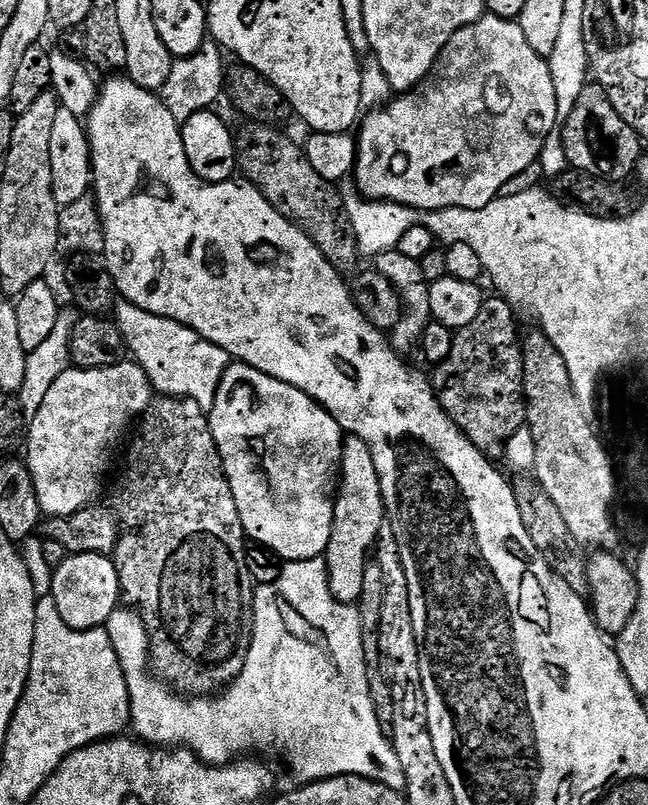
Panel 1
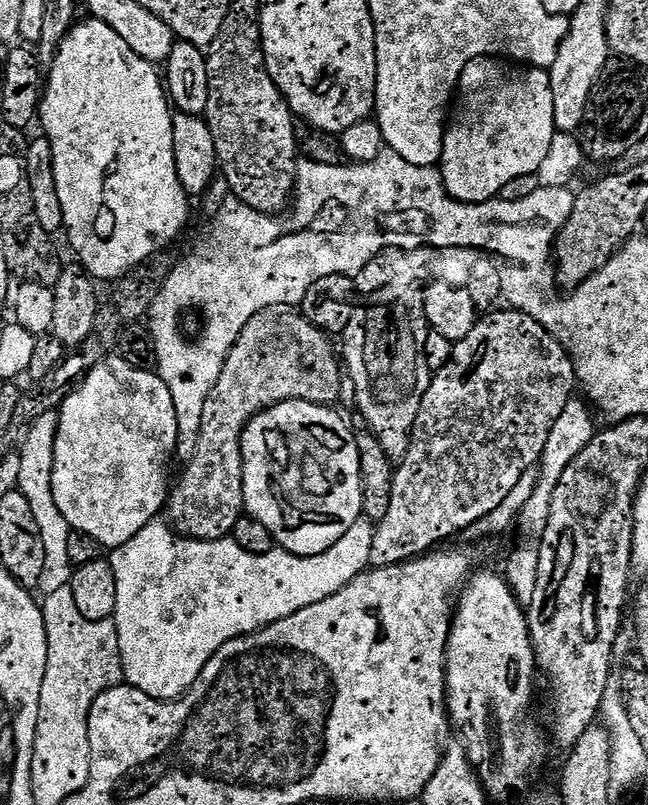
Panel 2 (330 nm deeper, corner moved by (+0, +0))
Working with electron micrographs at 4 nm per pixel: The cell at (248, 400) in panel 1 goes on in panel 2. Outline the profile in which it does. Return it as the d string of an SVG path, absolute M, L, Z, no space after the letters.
M284 400L280 404L275 404L273 408L268 408L265 412L259 412L244 427L242 434L240 449L244 463L244 507L247 515L249 517L252 515L280 543L277 545L283 551L293 552L295 556L317 556L330 550L330 546L334 546L334 542L338 542L338 538L342 538L342 534L346 534L346 530L350 530L350 526L354 526L354 522L358 522L364 516L363 486L360 481L362 463L360 444L356 441L355 434L348 429L347 422L342 417L335 416L332 411L331 407L317 406L305 400Z

